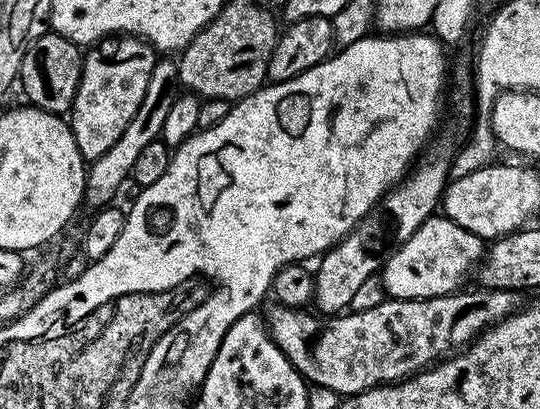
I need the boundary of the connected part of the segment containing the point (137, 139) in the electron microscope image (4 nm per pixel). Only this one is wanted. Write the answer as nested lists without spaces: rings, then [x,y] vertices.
[[[159,58],[156,59],[153,66],[153,74],[149,74],[149,86],[145,90],[145,98],[141,98],[141,106],[137,114],[133,114],[133,122],[125,126],[125,134],[101,154],[101,158],[90,161],[87,168],[87,181],[83,191],[83,204],[91,207],[91,210],[106,208],[112,203],[111,200],[119,192],[119,187],[123,183],[128,183],[131,171],[133,170],[133,161],[149,146],[149,142],[160,139],[165,126],[165,117],[169,114],[169,106],[173,106],[175,97],[180,95],[181,85],[179,83],[179,65],[174,59]]]

